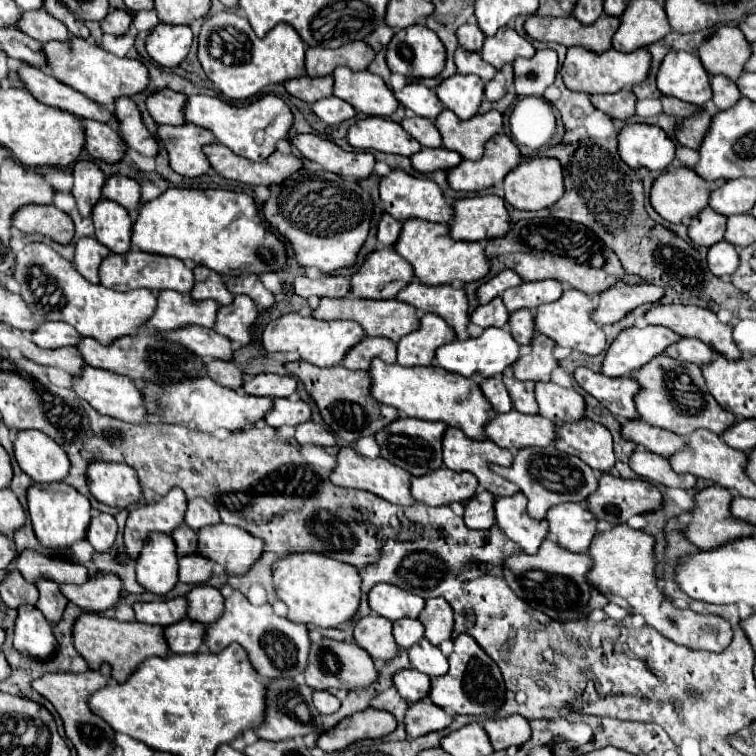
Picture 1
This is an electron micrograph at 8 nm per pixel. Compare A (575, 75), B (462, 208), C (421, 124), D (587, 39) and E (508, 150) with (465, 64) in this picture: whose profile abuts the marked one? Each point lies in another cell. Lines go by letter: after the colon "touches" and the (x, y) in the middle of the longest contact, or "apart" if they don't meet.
A: apart
B: apart
C: apart
D: apart
E: apart

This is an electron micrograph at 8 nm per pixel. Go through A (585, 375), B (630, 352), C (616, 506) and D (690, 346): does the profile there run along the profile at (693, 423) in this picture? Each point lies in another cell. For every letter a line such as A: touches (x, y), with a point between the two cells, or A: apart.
A: touches (635, 395)
B: touches (647, 363)
C: apart
D: touches (681, 362)

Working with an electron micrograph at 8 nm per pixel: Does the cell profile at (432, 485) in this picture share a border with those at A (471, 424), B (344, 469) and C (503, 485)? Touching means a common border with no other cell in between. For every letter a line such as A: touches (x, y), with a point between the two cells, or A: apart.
A: apart
B: touches (410, 490)
C: touches (462, 471)

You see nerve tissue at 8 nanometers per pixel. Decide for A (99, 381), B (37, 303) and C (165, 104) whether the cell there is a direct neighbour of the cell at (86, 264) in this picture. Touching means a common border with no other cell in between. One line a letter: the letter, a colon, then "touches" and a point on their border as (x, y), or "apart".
A: apart
B: touches (82, 275)
C: apart

